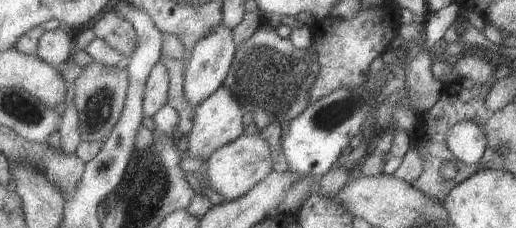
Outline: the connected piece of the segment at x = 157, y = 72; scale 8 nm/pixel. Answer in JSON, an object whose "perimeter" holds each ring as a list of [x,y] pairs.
{"perimeter":[[[158,60],[147,75],[142,94],[143,116],[152,116],[166,104],[168,91],[168,72],[165,65]]]}

